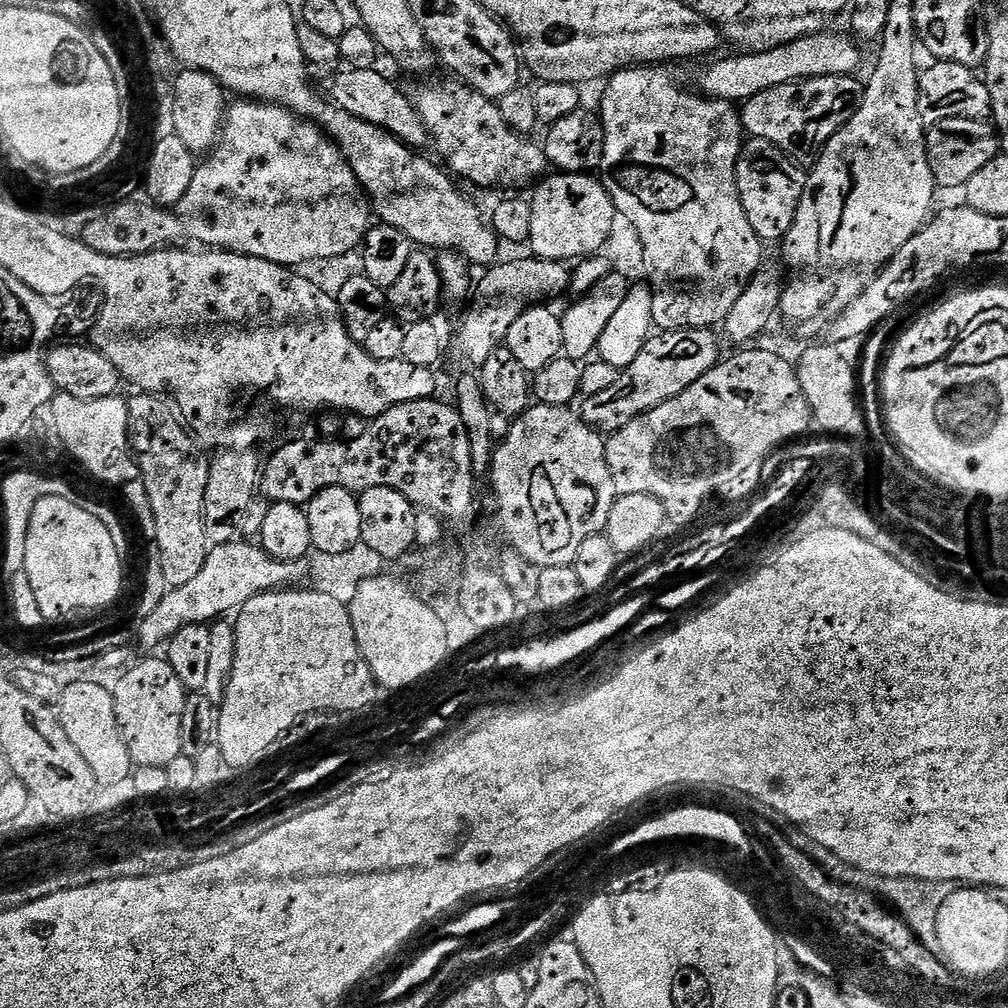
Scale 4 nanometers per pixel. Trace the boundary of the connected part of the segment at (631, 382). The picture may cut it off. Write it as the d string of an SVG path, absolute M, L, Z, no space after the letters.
M683 328L673 332L661 331L649 336L638 358L634 358L634 362L630 362L630 366L621 371L614 385L583 399L581 419L597 431L611 434L642 414L670 402L670 398L678 398L682 390L694 386L694 382L698 382L702 374L706 374L715 364L720 363L721 337L716 337L716 334L710 328Z

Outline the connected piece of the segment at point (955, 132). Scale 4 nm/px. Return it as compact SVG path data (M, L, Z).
M946 118L927 129L924 141L926 142L926 154L930 162L930 170L936 179L936 187L940 190L944 190L944 188L963 189L964 184L970 182L970 178L974 178L974 174L978 174L978 170L982 170L982 166L986 166L986 162L990 162L1002 152L999 135L988 120Z

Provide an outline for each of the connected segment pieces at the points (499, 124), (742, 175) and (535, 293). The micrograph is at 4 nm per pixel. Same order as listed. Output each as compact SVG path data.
M455 78L447 79L441 84L426 85L414 96L416 109L428 127L431 143L434 146L436 143L437 150L444 155L443 163L461 181L469 180L480 188L516 190L519 184L531 185L539 181L549 167L543 147L509 126L506 118L502 118L497 101L488 100Z
M752 138L741 147L740 157L736 163L736 185L738 194L742 198L742 210L746 210L746 218L750 218L750 226L754 226L754 234L758 234L761 242L783 241L784 235L790 230L798 214L798 202L802 202L802 190L807 181L805 169L778 146Z
M508 260L505 264L496 262L487 269L484 277L477 279L470 303L463 309L464 317L460 320L460 329L456 340L460 343L460 352L473 366L479 366L494 354L494 350L507 341L510 326L526 314L526 310L547 305L548 300L569 291L572 273L569 265L563 260Z

